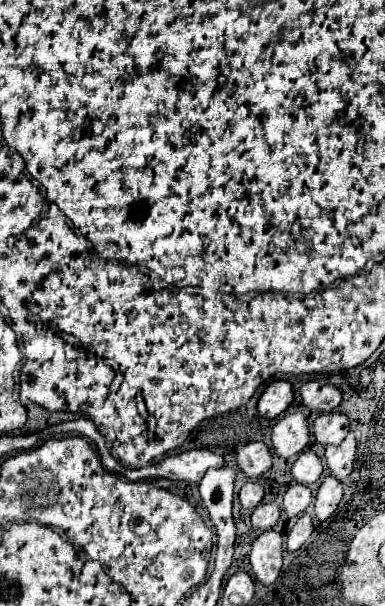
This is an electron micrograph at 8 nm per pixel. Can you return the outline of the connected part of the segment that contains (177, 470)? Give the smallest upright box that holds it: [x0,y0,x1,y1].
[101,449,223,483]

